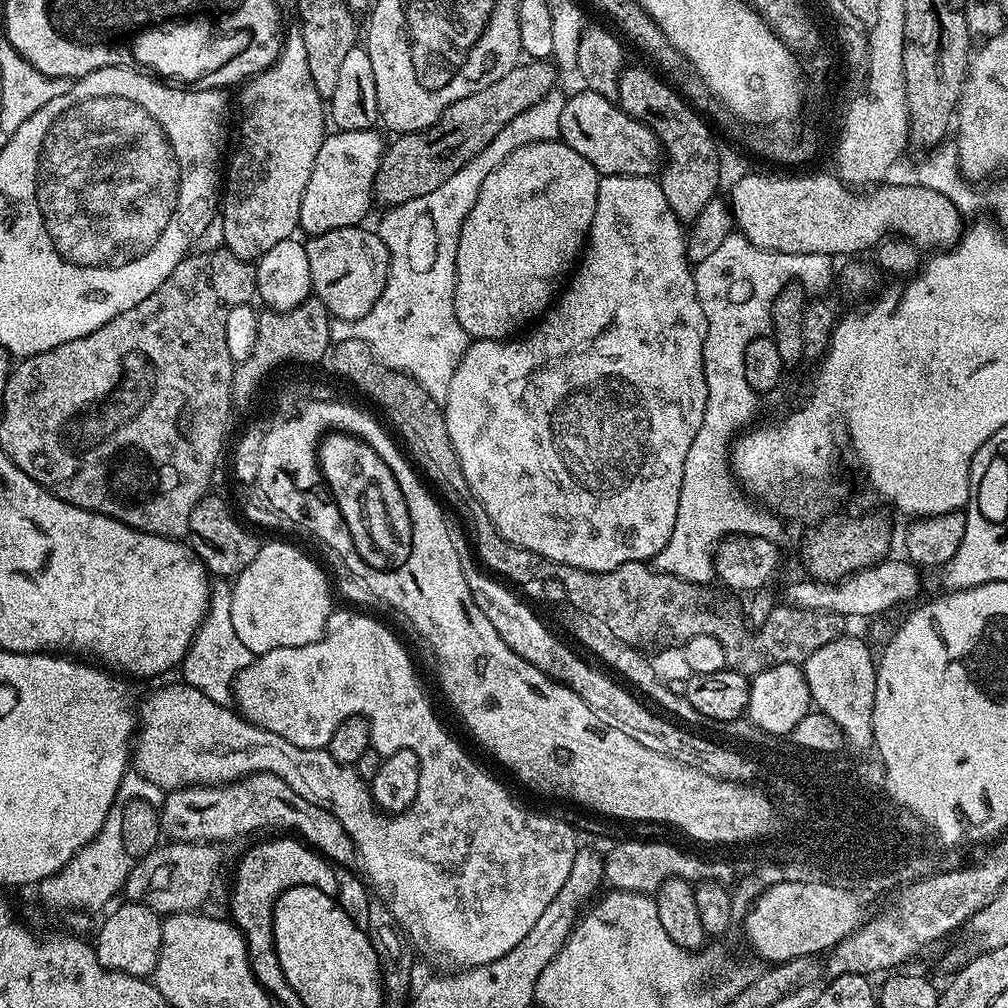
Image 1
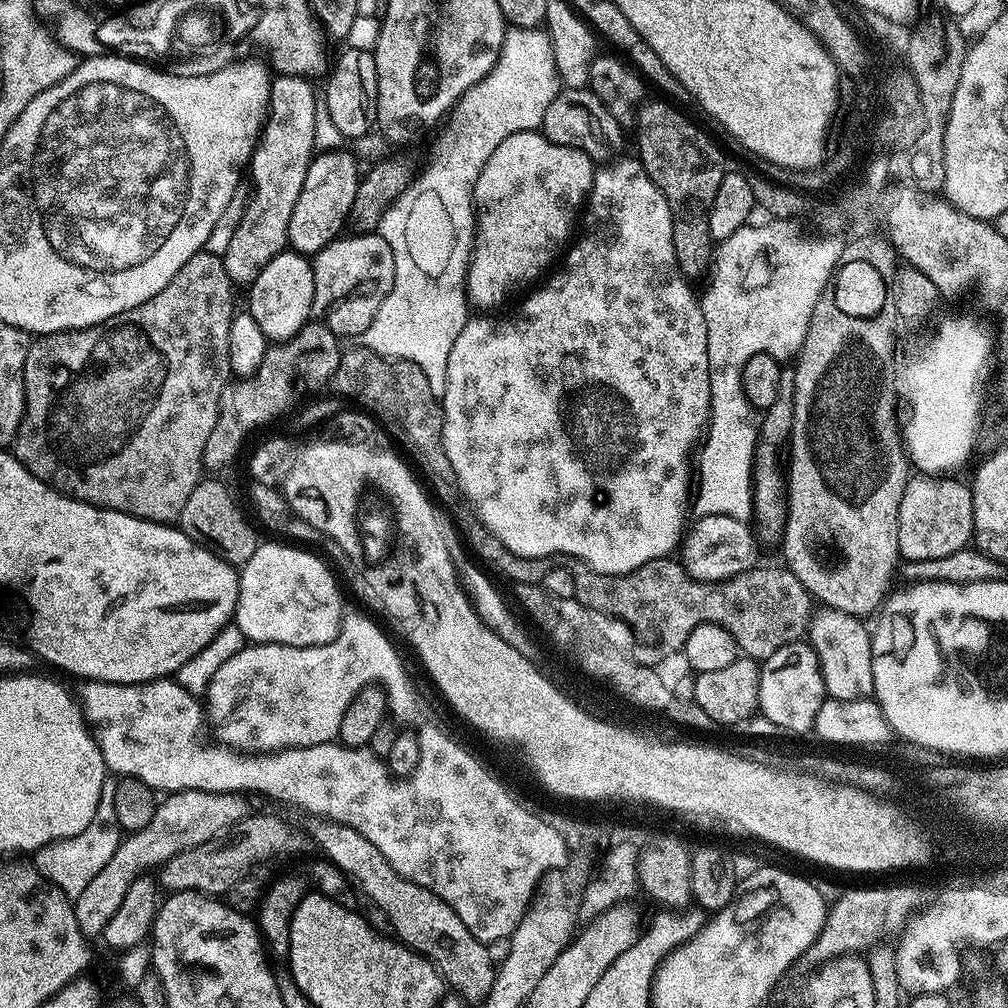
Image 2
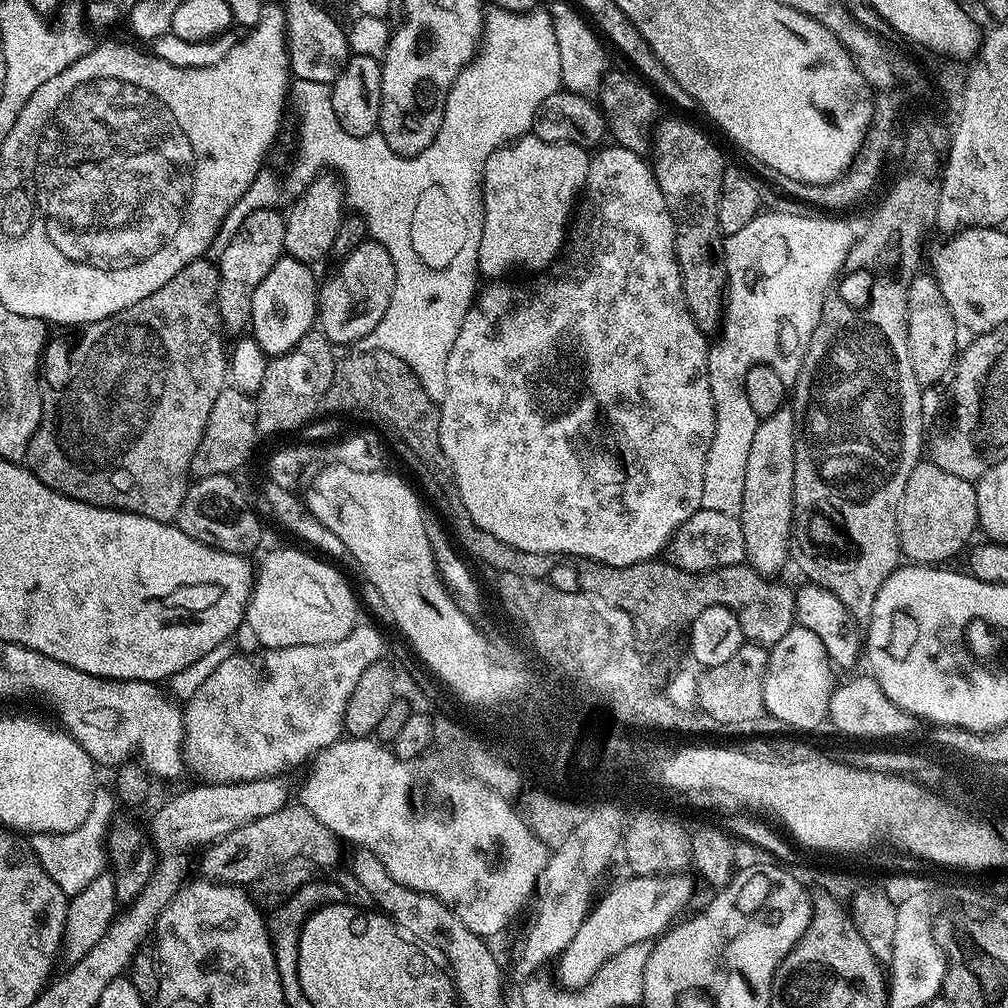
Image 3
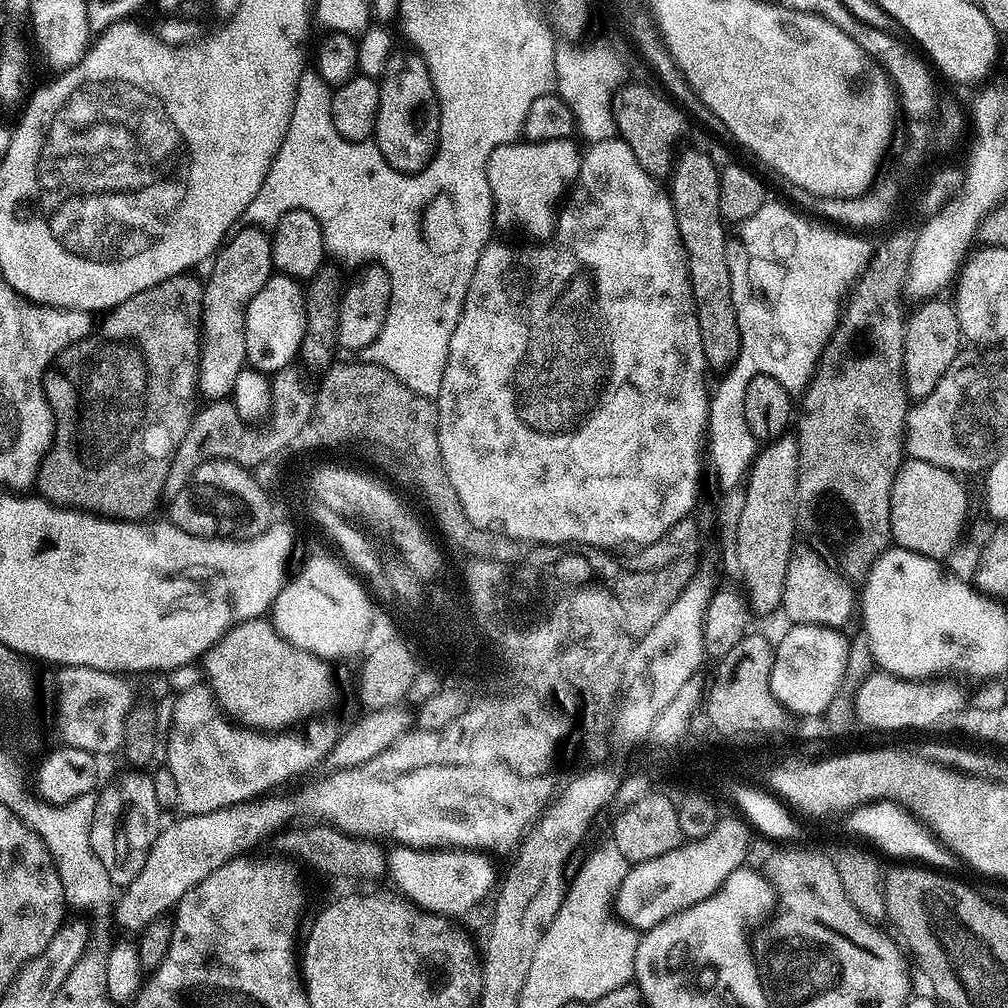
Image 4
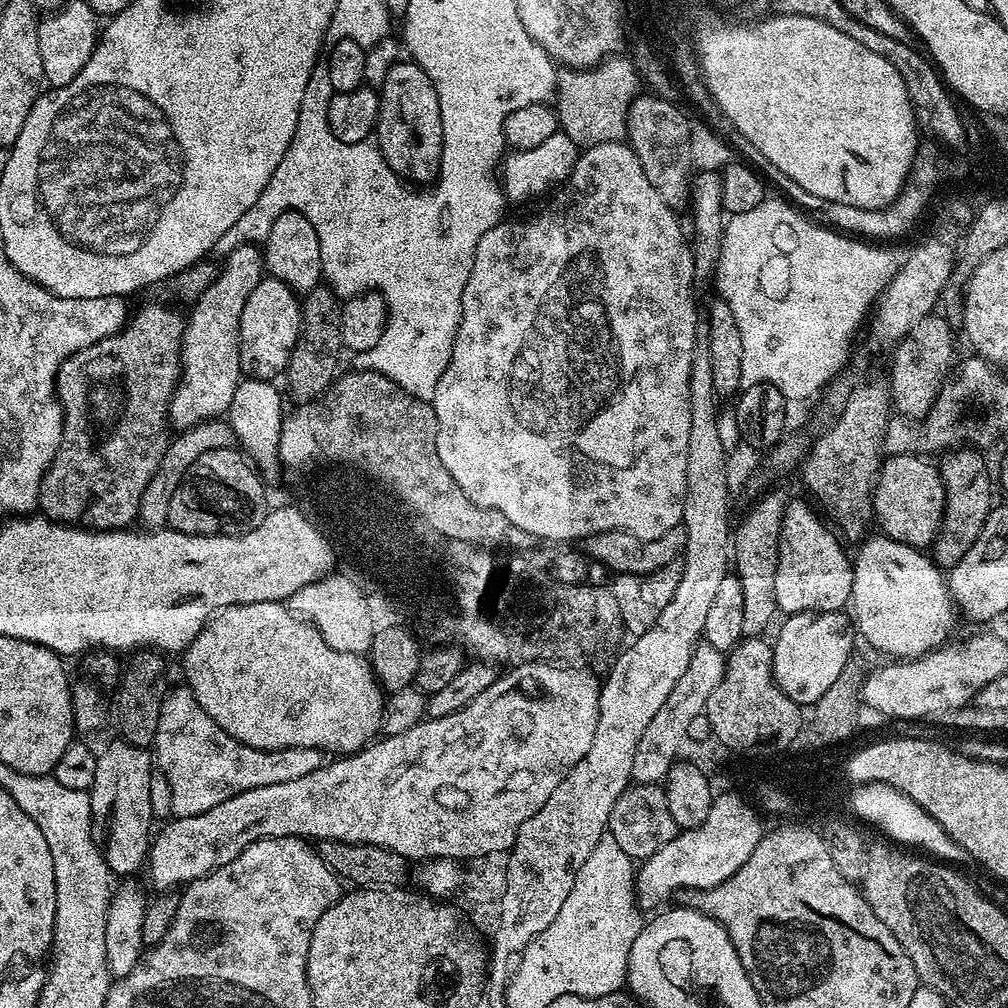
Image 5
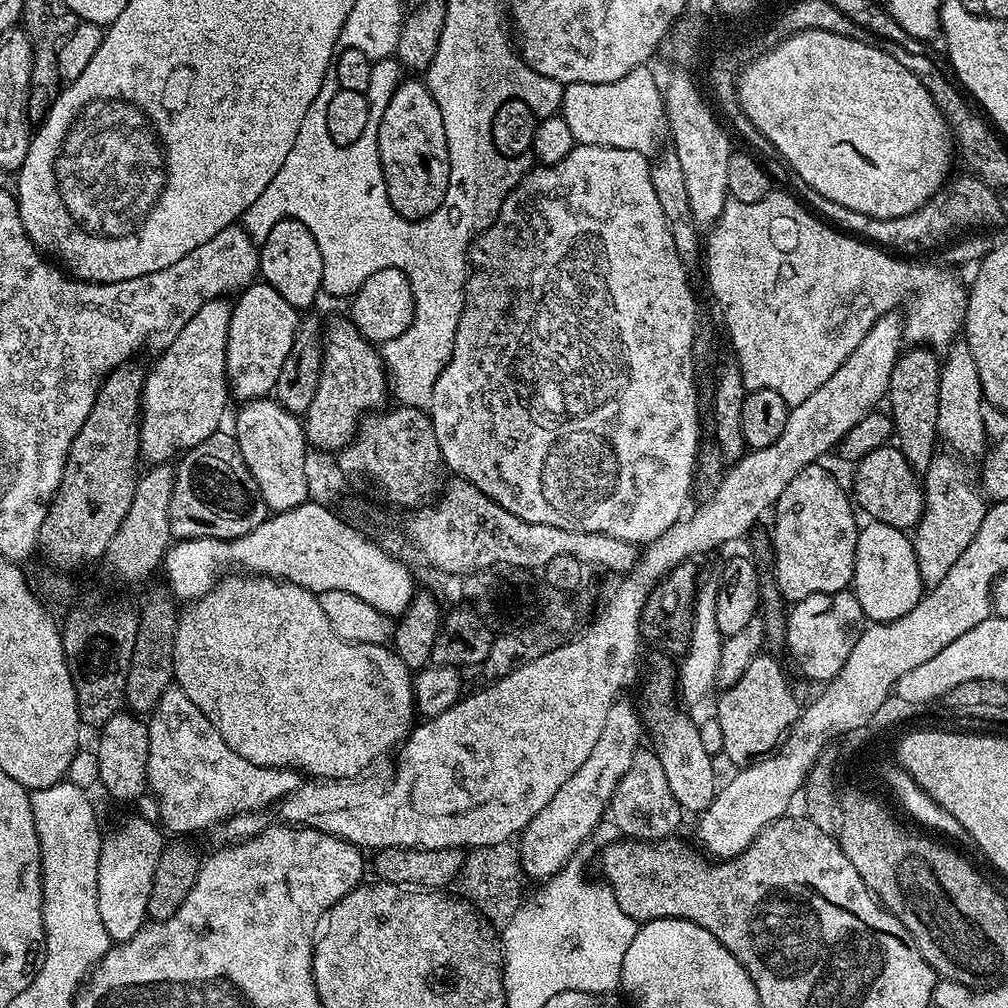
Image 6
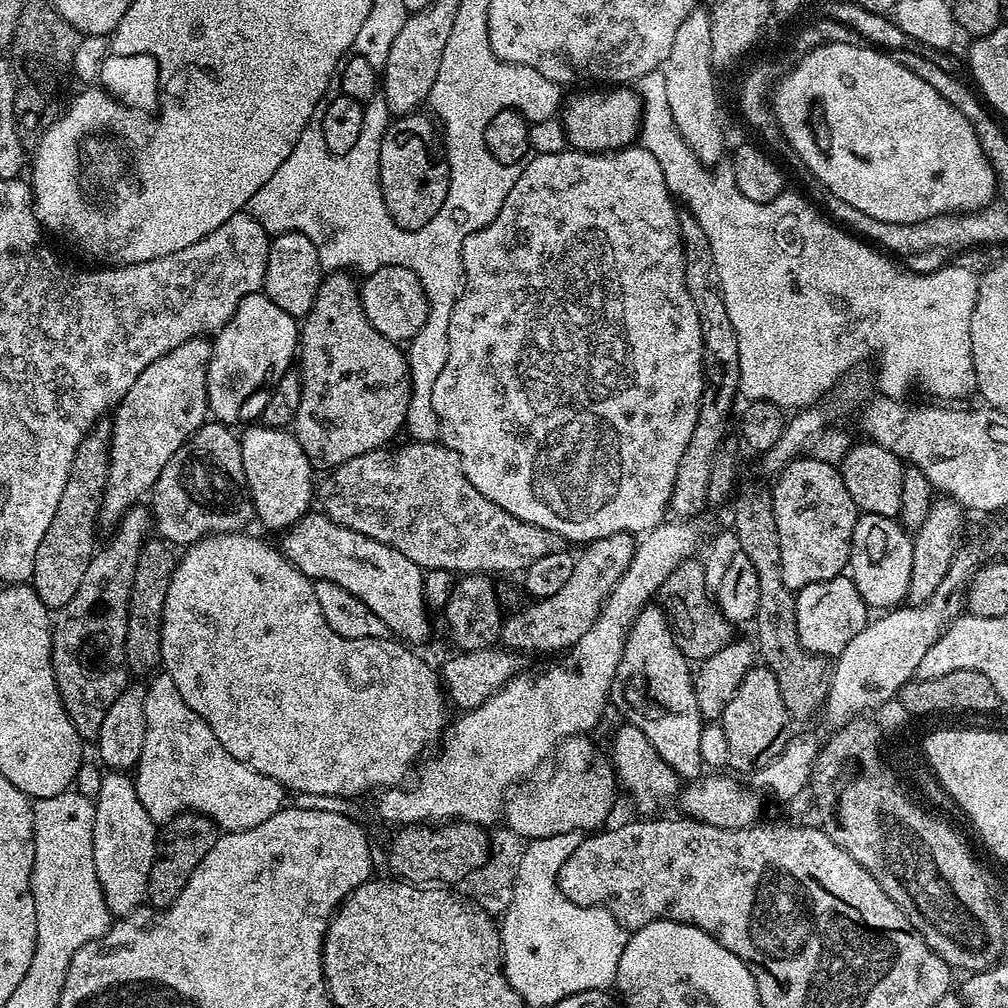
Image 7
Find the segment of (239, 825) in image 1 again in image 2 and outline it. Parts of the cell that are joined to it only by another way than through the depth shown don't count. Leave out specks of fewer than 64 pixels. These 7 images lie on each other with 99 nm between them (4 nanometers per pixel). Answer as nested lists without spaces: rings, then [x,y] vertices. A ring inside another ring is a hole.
[[[313,815],[309,820],[306,835],[313,845],[320,847],[319,855],[340,868],[364,896],[366,894],[372,899],[371,903],[375,907],[383,910],[388,927],[393,933],[396,931],[394,936],[399,943],[429,960],[444,977],[445,985],[469,1001],[479,1001],[490,994],[496,968],[488,953],[491,952],[489,945],[474,938],[470,930],[466,930],[466,924],[458,918],[458,914],[454,914],[449,904],[442,902],[430,890],[399,876],[382,850],[374,846],[374,842],[366,842],[358,830],[322,816]]]

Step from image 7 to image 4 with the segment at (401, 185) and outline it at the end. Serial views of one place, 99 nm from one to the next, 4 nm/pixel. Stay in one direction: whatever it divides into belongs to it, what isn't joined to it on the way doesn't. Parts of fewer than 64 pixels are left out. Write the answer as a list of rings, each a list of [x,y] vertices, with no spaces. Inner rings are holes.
[[[392,54],[385,66],[383,75],[379,77],[380,101],[376,115],[376,130],[374,142],[378,150],[384,155],[384,161],[391,168],[403,172],[421,172],[428,161],[436,154],[436,146],[440,143],[440,99],[436,96],[436,88],[419,54],[412,56],[398,56]]]

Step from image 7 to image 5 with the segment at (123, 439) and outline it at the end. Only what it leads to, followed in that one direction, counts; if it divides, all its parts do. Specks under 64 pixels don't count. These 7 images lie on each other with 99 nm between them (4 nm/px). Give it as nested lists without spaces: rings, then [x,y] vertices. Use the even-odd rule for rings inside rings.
[[[243,244],[230,250],[224,257],[224,265],[219,265],[216,277],[208,289],[197,296],[191,305],[192,313],[187,313],[184,326],[184,337],[180,343],[180,380],[176,383],[174,394],[168,403],[167,423],[176,430],[192,428],[201,420],[215,420],[227,413],[230,402],[234,402],[234,390],[238,390],[242,373],[240,370],[240,319],[242,306],[246,298],[254,291],[254,286],[266,275],[264,257],[261,249],[254,244]]]

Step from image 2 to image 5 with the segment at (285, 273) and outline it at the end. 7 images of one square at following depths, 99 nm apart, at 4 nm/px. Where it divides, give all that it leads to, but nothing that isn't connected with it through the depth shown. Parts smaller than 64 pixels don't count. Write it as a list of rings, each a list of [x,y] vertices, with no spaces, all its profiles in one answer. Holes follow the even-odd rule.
[[[265,275],[254,286],[240,319],[240,370],[254,380],[272,380],[283,373],[290,362],[290,354],[300,333],[300,300],[286,282]]]

